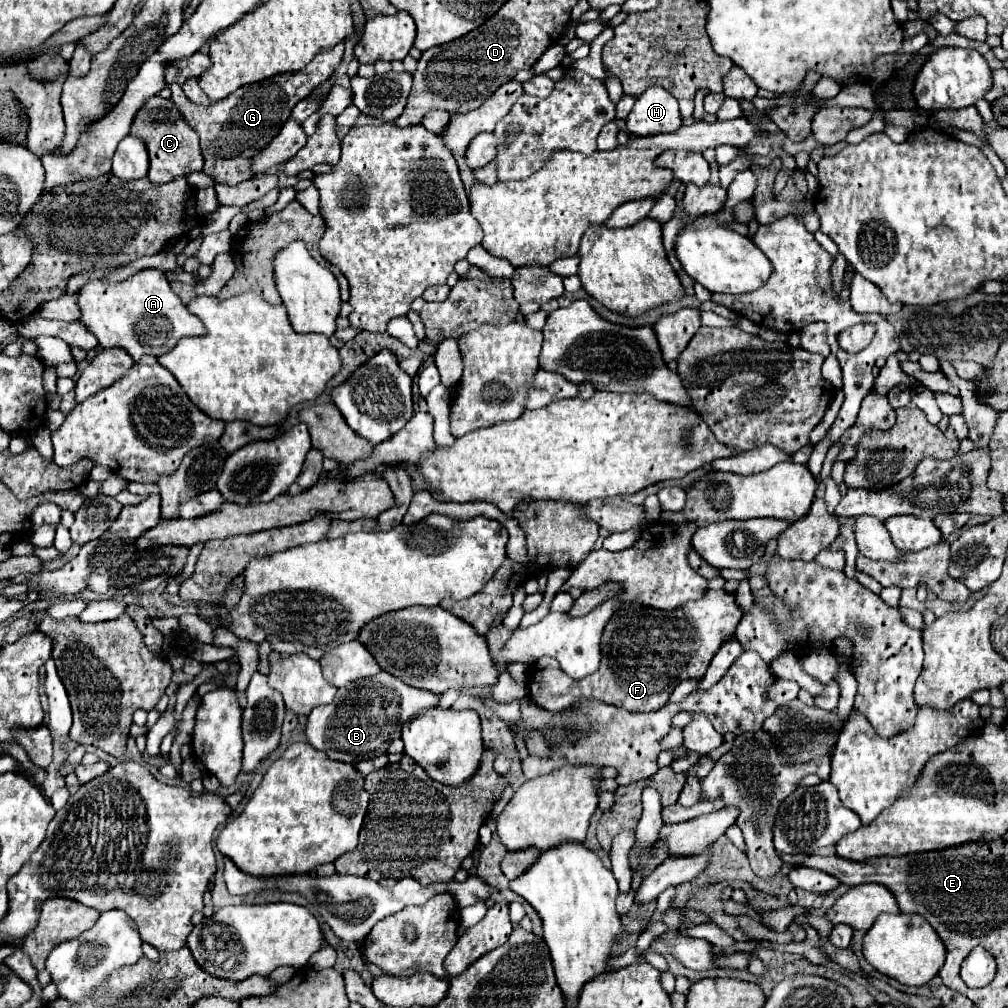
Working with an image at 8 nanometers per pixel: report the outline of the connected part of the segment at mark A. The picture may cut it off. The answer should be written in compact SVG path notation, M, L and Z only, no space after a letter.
M142 269L118 283L90 279L78 291L78 307L78 321L96 335L102 347L122 347L134 361L142 355L164 355L180 337L204 333L202 321L174 295L160 269Z

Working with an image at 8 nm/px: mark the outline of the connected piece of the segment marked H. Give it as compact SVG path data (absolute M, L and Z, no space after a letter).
M650 85L636 97L634 109L626 117L626 129L634 135L674 133L682 125L678 101L660 85Z

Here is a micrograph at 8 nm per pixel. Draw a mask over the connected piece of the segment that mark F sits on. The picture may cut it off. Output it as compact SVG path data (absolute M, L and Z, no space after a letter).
M724 589L720 591L706 591L702 599L698 601L688 601L678 609L672 611L662 611L662 609L652 609L646 605L636 605L636 603L620 603L610 617L610 621L604 627L602 633L602 663L600 669L580 681L566 677L558 665L546 665L546 659L536 661L530 667L528 673L528 691L530 699L540 705L546 711L560 711L568 705L574 703L574 699L586 699L594 697L598 701L622 707L626 711L656 711L660 709L674 687L686 679L694 677L704 677L708 669L708 661L712 659L712 653L722 645L724 637L730 637L736 629L736 625L742 619L742 609L736 605L736 599L732 593L726 593Z

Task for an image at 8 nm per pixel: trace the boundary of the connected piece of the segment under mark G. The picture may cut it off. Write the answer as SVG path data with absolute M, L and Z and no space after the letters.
M338 43L332 49L322 49L316 53L316 57L300 71L294 73L278 73L270 79L264 79L256 85L242 85L232 95L212 101L210 105L198 105L192 103L182 87L178 83L172 83L172 99L180 107L186 121L200 133L202 143L202 155L204 155L204 173L210 175L216 183L226 185L238 185L244 179L250 179L254 173L248 171L248 157L252 157L256 151L260 151L276 133L280 131L280 125L284 125L290 117L292 107L302 101L316 85L326 81L334 69L342 63L344 55L344 43Z

